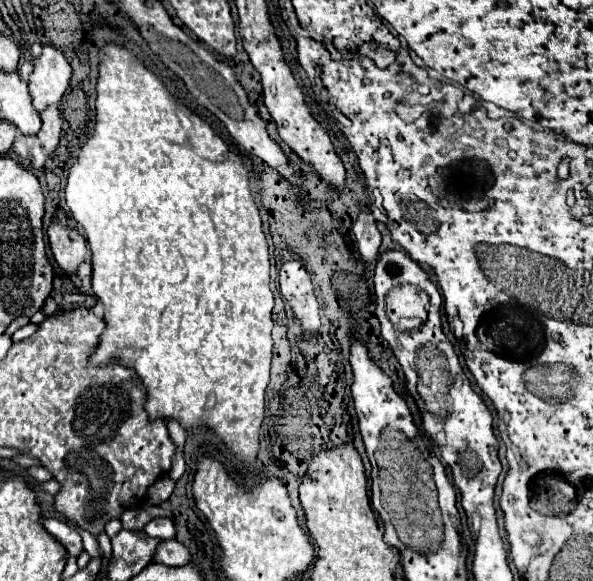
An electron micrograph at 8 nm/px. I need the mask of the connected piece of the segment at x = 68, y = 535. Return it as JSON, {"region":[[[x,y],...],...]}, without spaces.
{"region":[[[48,518],[48,520],[44,520],[42,524],[44,524],[44,528],[46,528],[52,536],[56,536],[56,538],[64,544],[64,548],[68,550],[70,556],[78,558],[78,556],[82,554],[84,546],[82,546],[82,536],[78,534],[78,530],[70,528],[66,522],[60,522],[60,520],[56,520],[56,518]]]}

